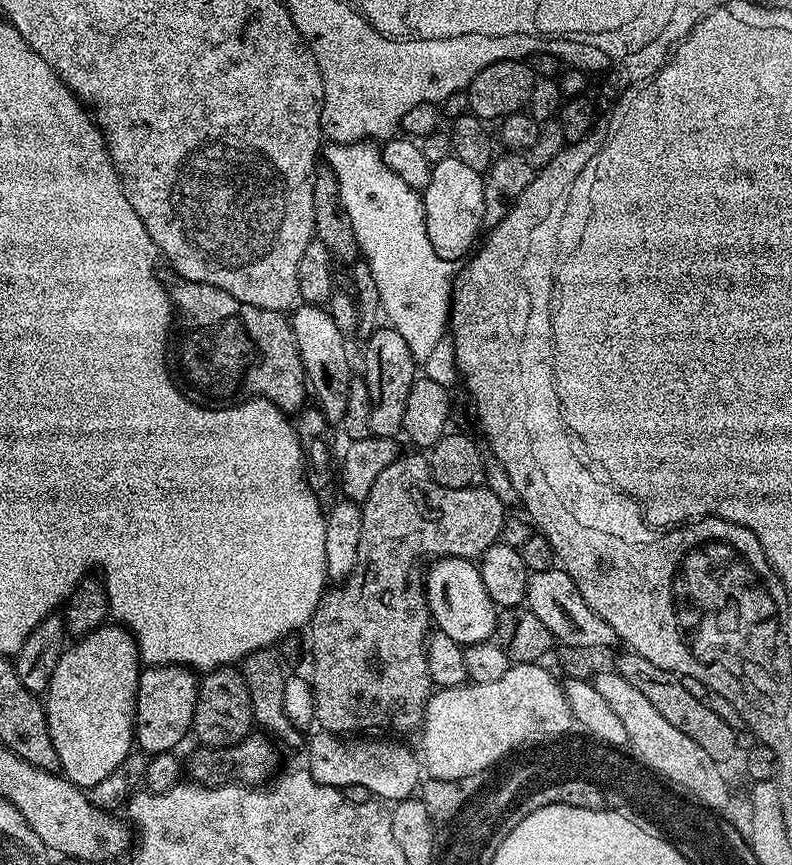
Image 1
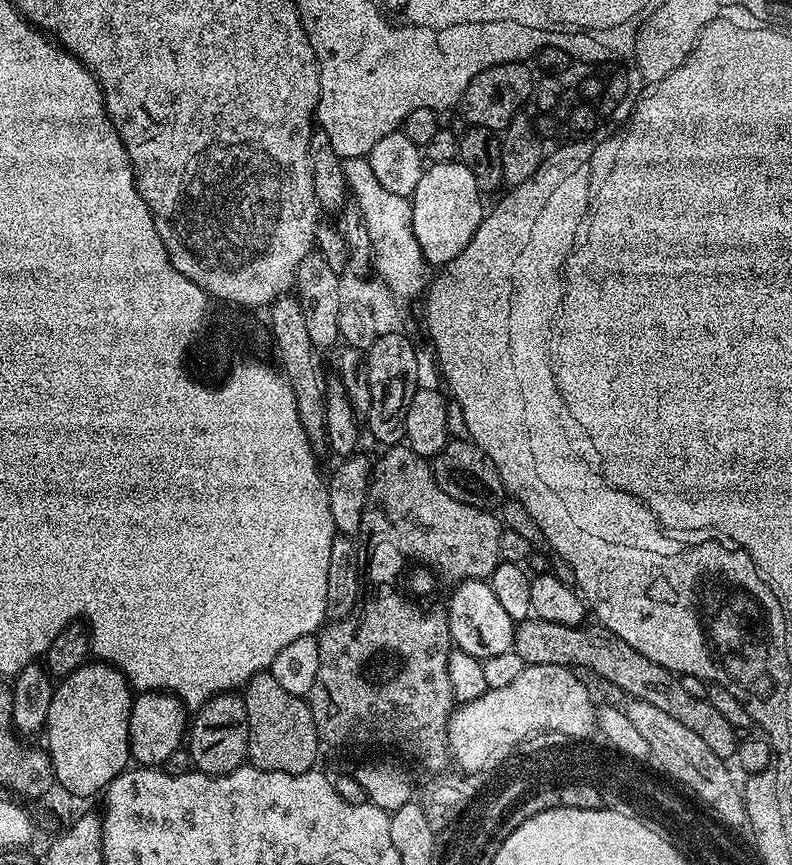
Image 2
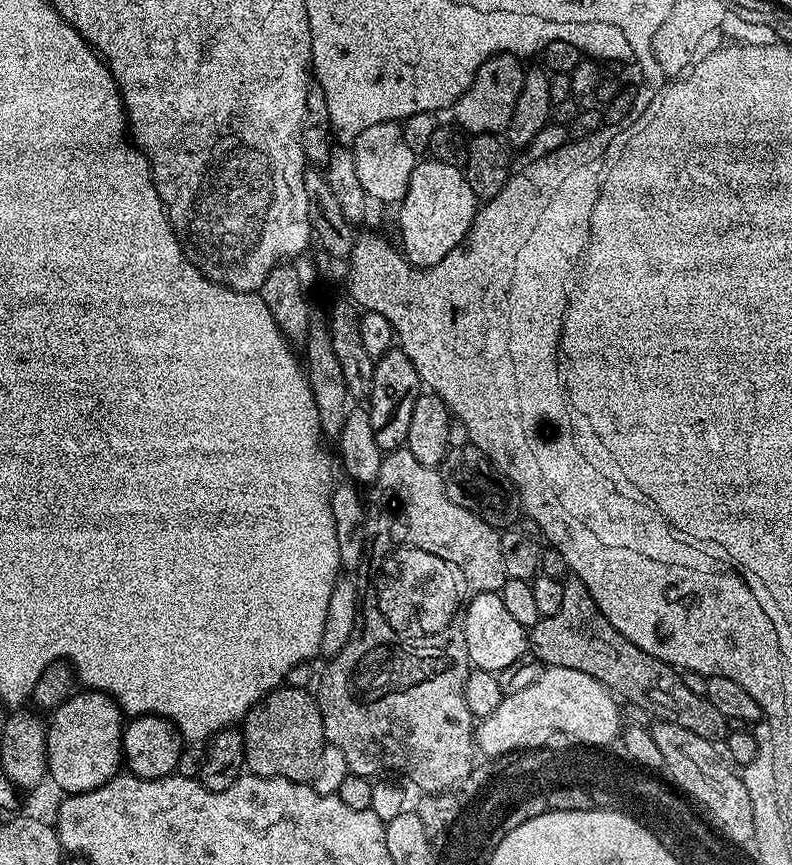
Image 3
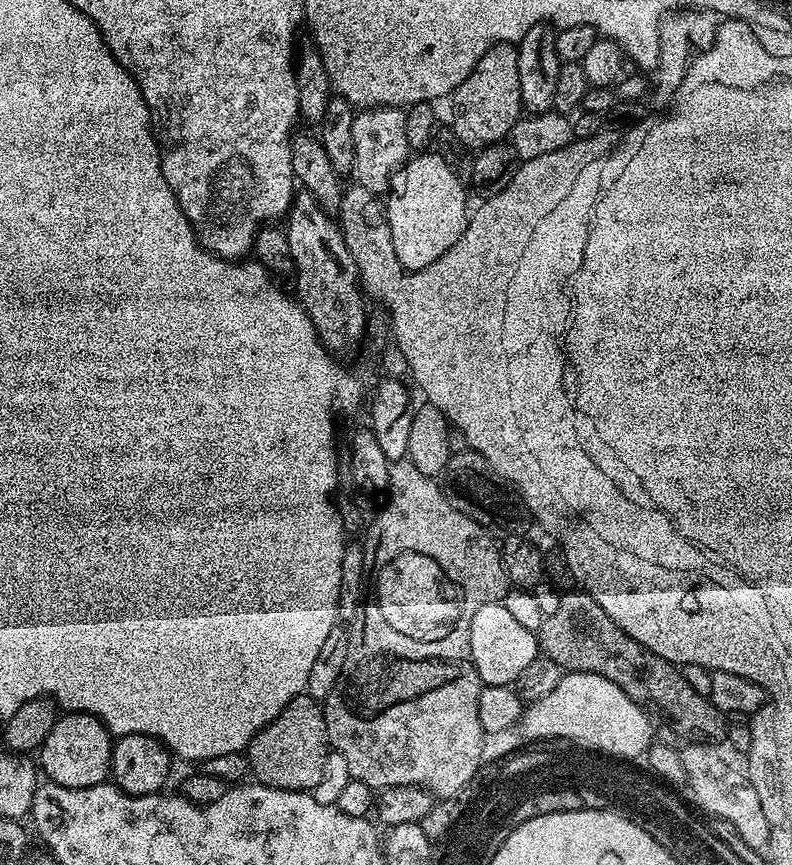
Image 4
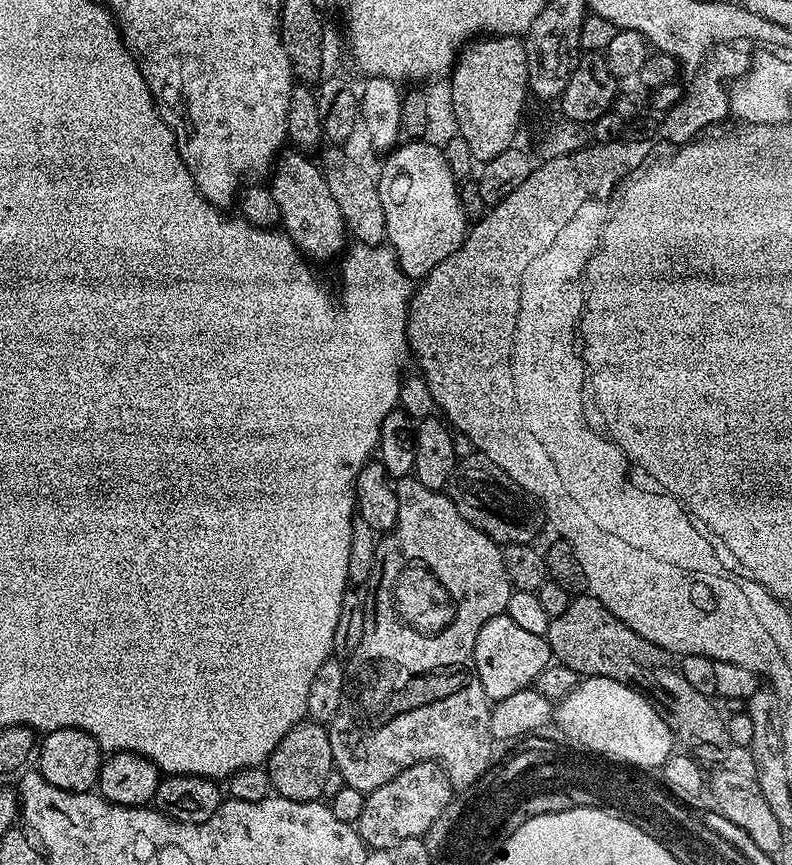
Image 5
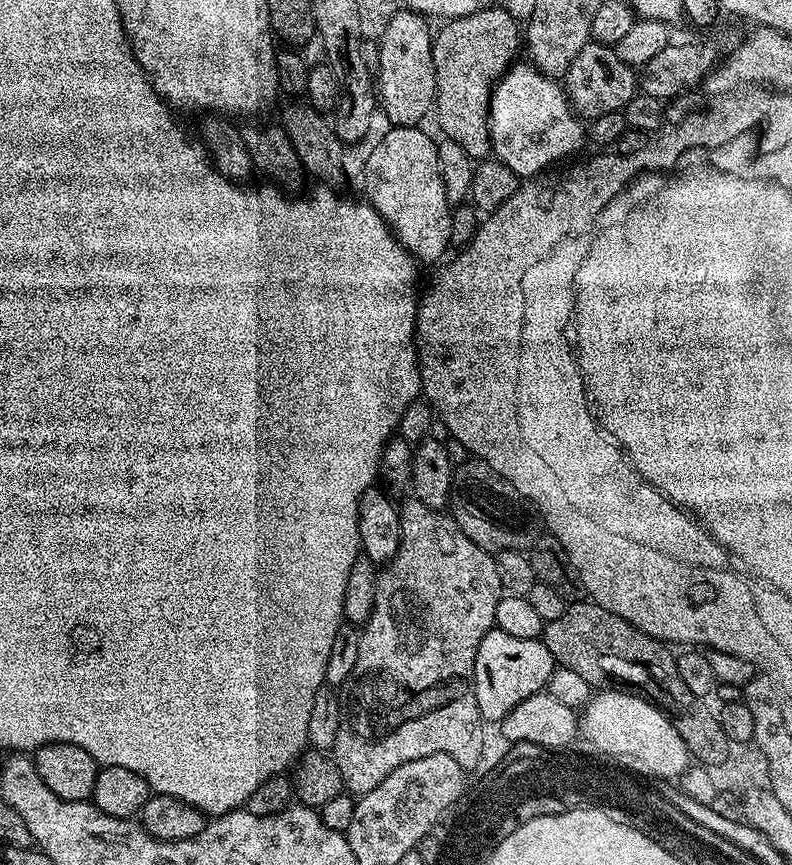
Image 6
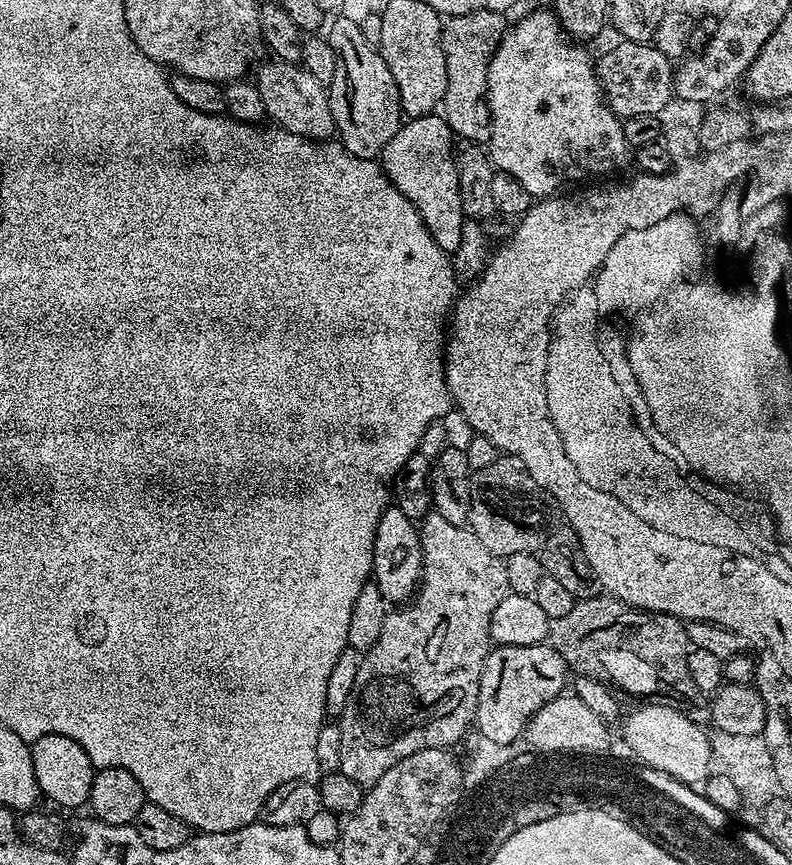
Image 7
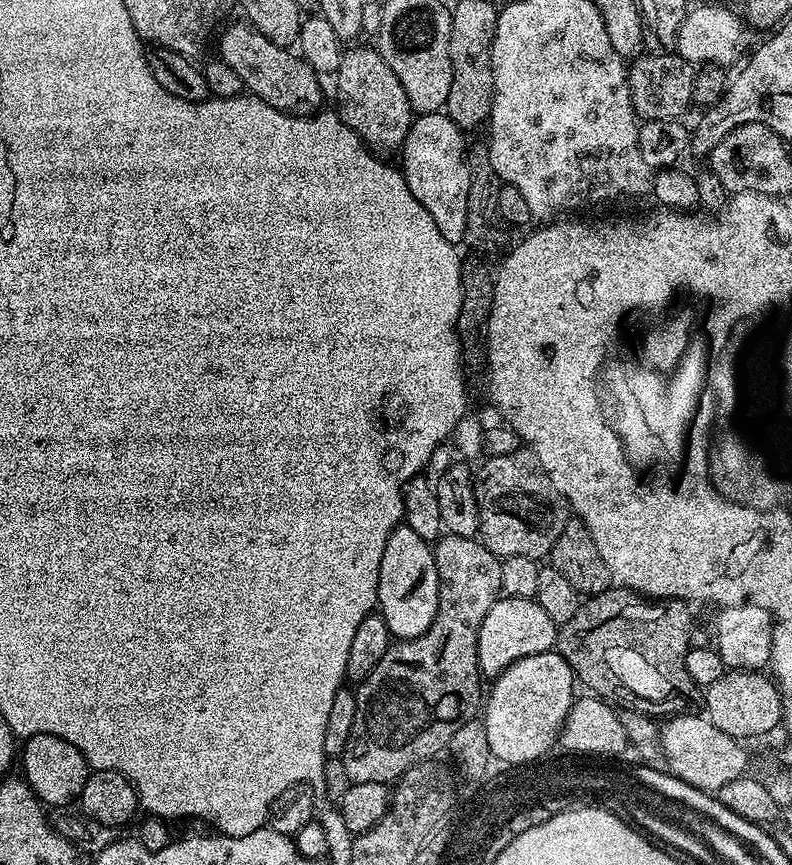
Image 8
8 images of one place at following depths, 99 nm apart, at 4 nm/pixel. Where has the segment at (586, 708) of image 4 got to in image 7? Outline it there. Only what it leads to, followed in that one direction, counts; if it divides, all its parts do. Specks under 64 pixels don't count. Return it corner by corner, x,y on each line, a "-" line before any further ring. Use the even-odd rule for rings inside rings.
648,702
645,704
648,704
645,708
631,709
627,713
629,717
628,740
631,740
632,747
636,748
636,754
640,753
640,757
646,765
654,770
662,770
666,774
678,778
684,784
691,784
693,786
703,785
712,772
712,741
709,733
704,733
690,717
683,716
679,712
679,710
681,711
679,707
673,706
671,703

